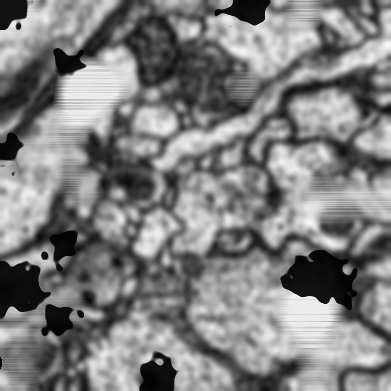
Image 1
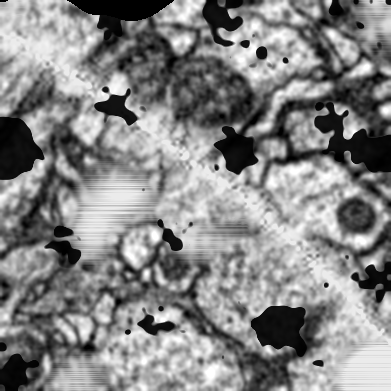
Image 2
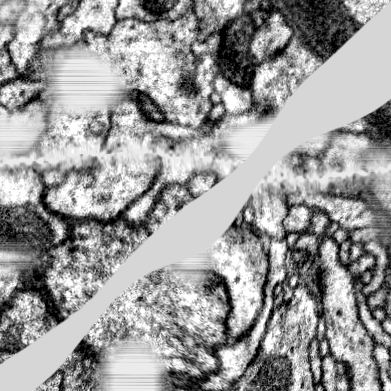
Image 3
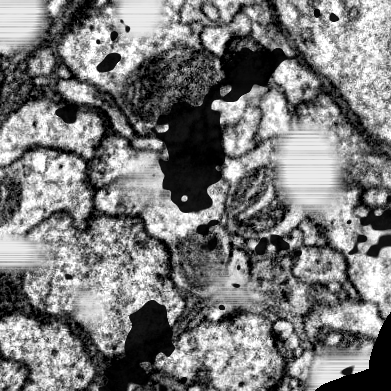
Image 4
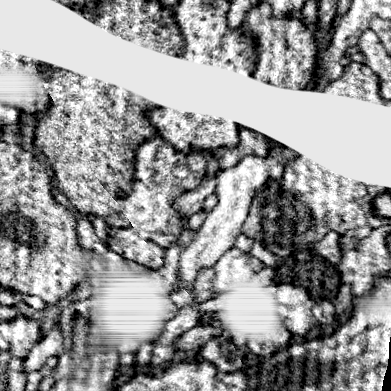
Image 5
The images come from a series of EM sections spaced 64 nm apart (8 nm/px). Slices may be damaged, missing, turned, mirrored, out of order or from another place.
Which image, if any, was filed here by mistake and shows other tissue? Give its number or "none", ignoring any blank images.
none

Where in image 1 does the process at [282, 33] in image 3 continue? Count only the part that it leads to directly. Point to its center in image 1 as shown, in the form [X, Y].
[117, 61]

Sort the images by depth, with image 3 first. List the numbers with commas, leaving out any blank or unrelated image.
3, 5, 1, 2, 4

